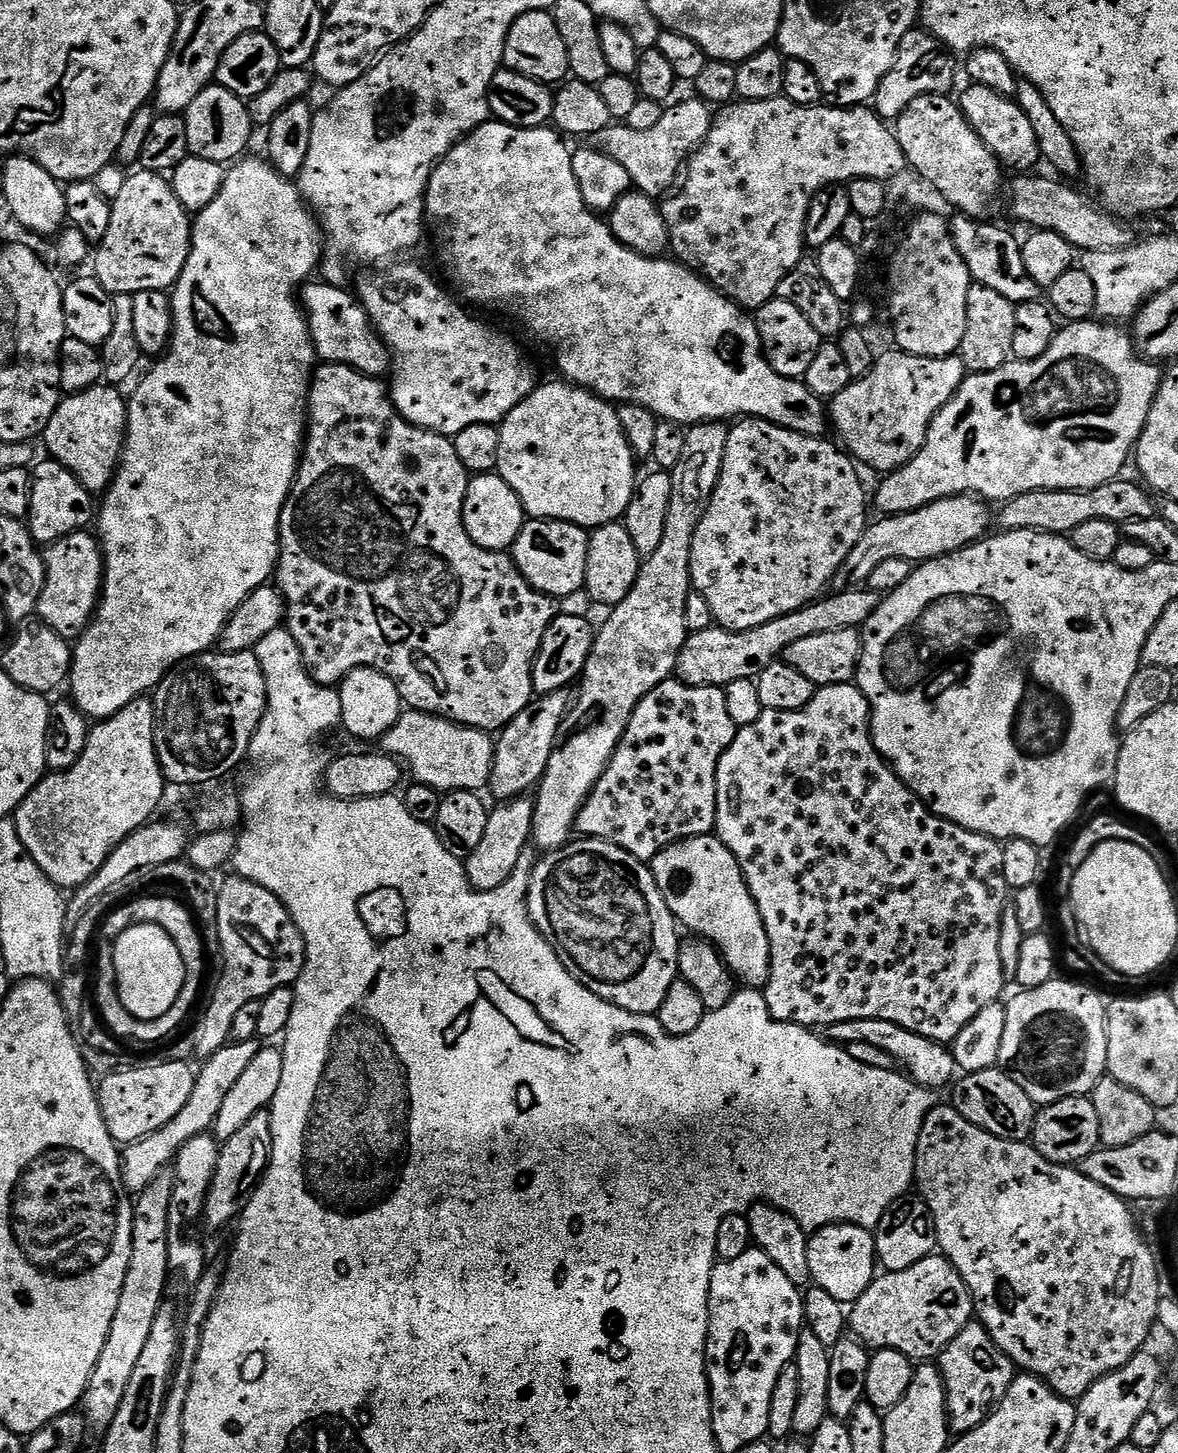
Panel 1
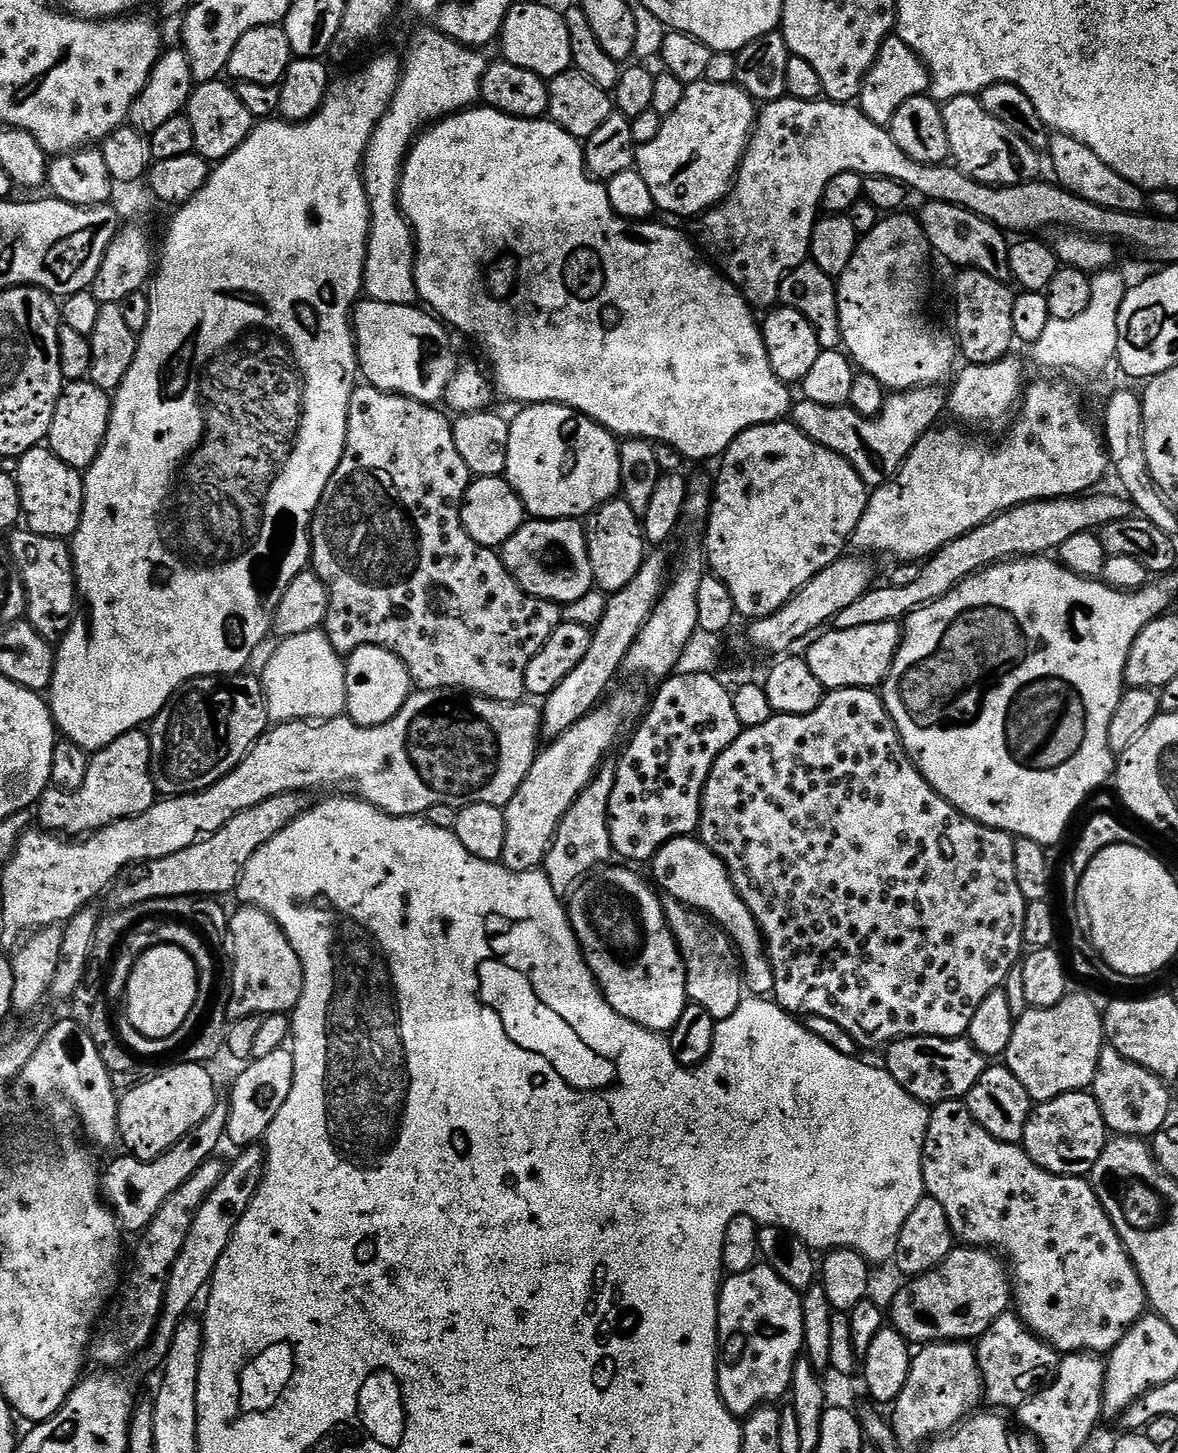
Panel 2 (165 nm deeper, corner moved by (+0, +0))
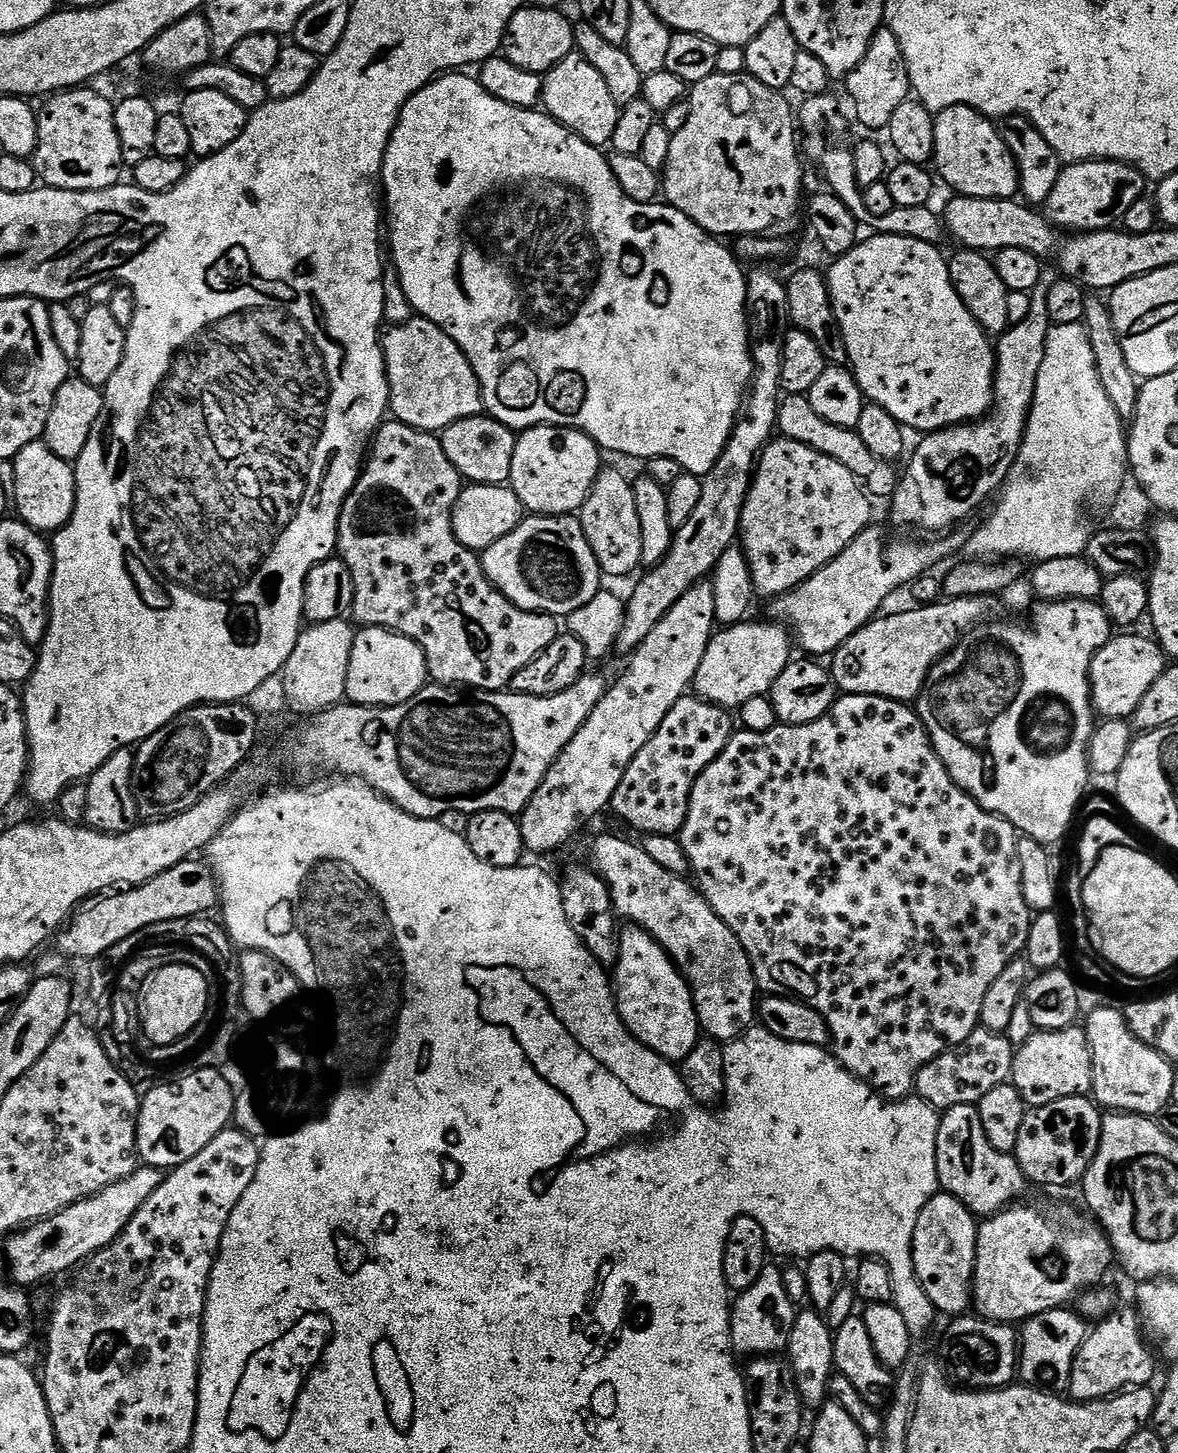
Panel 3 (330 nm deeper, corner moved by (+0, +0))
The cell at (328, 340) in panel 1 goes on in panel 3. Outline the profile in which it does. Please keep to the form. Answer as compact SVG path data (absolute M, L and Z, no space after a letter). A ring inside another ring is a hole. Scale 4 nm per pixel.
M413 318L389 327L383 333L382 343L390 386L388 407L395 419L423 432L439 434L446 426L485 411L480 383L466 354L434 322Z

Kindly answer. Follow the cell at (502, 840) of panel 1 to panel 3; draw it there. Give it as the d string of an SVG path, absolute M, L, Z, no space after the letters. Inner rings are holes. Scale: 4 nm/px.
M701 582L686 590L686 594L682 594L682 598L678 598L678 602L674 602L668 613L652 627L650 634L646 634L644 641L631 653L629 660L632 661L620 681L609 687L602 702L598 702L590 718L586 718L582 730L578 730L566 750L562 750L534 798L530 798L524 811L519 813L522 842L529 853L558 851L575 832L582 831L603 808L605 811L611 805L614 790L618 790L618 782L622 782L638 750L642 750L642 746L654 738L658 726L662 726L662 718L670 714L674 702L689 695L698 674L698 666L702 666L702 658L706 658L706 650L717 628L716 589L711 583Z

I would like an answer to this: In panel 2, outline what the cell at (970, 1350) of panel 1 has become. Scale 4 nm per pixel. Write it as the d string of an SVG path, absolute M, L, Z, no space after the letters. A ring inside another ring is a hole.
M1015 1311L1003 1312L998 1319L979 1337L975 1347L980 1360L980 1373L984 1379L984 1395L993 1409L1012 1408L1018 1410L1027 1400L1037 1396L1043 1388L1048 1388L1056 1379L1060 1368L1061 1353L1051 1344L1035 1336L1025 1326Z

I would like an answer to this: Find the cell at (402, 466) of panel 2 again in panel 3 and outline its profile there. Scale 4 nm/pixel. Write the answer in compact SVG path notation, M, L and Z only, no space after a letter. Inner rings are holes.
M395 418L385 419L384 423L376 429L376 435L370 445L358 482L342 506L342 514L338 522L336 552L339 559L346 562L350 576L354 578L354 606L350 616L357 625L366 628L389 628L391 632L397 632L418 642L418 646L422 646L426 654L428 675L437 685L467 686L469 689L481 692L503 692L511 685L514 674L522 670L522 666L530 666L530 662L534 662L534 658L538 658L538 654L542 654L542 650L546 650L546 646L550 646L550 642L554 642L556 637L561 635L562 624L557 617L550 616L547 612L527 612L514 606L514 602L507 600L488 581L481 557L466 546L462 546L462 542L458 542L452 525L452 511L461 491L460 472L454 466L454 462L446 458L446 450L442 450L439 439L433 433L412 428Z

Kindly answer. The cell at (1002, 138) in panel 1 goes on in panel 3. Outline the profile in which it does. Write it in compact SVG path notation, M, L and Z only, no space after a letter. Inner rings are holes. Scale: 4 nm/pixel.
M950 106L934 116L934 154L935 171L940 171L939 179L949 184L953 193L974 198L1002 198L1011 200L1020 192L1020 166L1011 148L1005 142L1001 129L996 128L991 119L966 106Z

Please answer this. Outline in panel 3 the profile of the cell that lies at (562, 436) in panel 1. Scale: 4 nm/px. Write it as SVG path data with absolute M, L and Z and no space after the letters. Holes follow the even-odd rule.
M539 424L517 435L514 466L510 466L510 486L529 513L538 516L566 516L579 513L592 493L596 476L602 471L601 449L577 428Z

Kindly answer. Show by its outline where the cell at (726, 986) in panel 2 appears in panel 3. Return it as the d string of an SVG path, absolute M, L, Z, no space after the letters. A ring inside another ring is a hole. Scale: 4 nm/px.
M600 836L592 844L591 867L604 879L612 895L612 904L616 907L617 917L629 925L648 932L666 950L666 954L676 963L689 986L692 987L692 1000L696 1004L696 1013L700 1027L711 1039L717 1042L729 1042L743 1036L753 1027L758 1016L758 985L750 958L738 942L738 938L718 918L718 914L706 902L695 883L684 881L679 872L666 870L658 866L650 854L639 843L631 844L620 836Z

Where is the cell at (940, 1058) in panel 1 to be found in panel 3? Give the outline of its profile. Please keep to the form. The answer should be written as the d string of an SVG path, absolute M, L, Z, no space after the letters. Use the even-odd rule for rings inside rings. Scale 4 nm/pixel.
M981 1026L966 1038L957 1048L944 1052L934 1062L930 1062L916 1079L915 1095L934 1105L938 1110L947 1110L963 1104L979 1105L990 1090L1009 1083L1016 1057L1014 1044L1002 1032L990 1032Z

